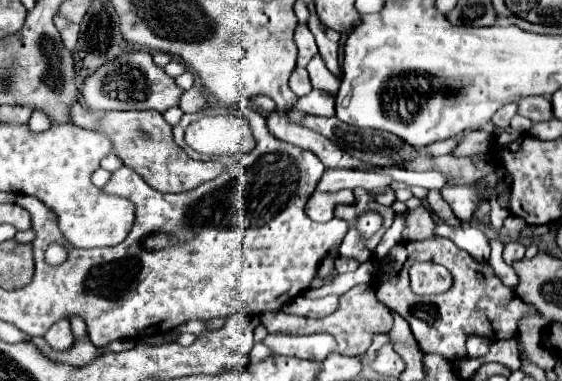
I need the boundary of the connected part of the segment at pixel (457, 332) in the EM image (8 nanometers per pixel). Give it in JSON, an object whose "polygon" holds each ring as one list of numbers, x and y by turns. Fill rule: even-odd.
{"polygon":[[447,238,421,240,421,242,401,242,391,252,395,266,389,272,387,280,379,282,377,296,379,300,401,314,413,330,421,350,425,354,439,354,441,358,455,362,467,356,467,336,483,336,487,340,509,340,519,334,519,320,527,314,533,314,535,308,523,302,511,288,507,288,501,278,493,272,489,262,479,262,465,250,457,248],[431,260,443,264,453,272,453,288,443,296,417,296,409,286,409,268,413,262]]}

